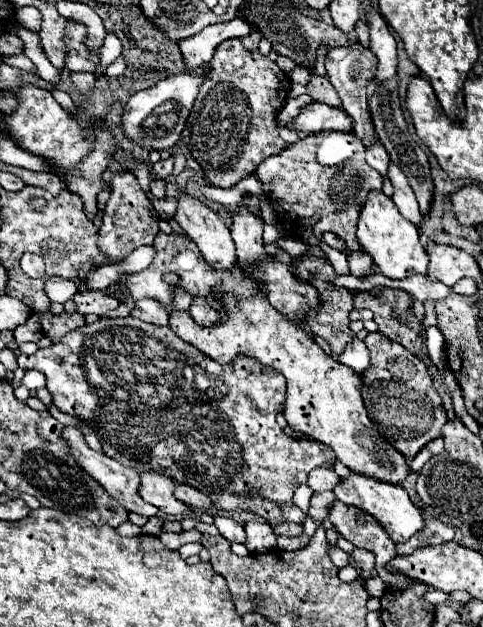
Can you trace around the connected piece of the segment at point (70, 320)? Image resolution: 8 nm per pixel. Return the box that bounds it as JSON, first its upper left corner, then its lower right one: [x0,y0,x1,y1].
[41,311,85,342]

